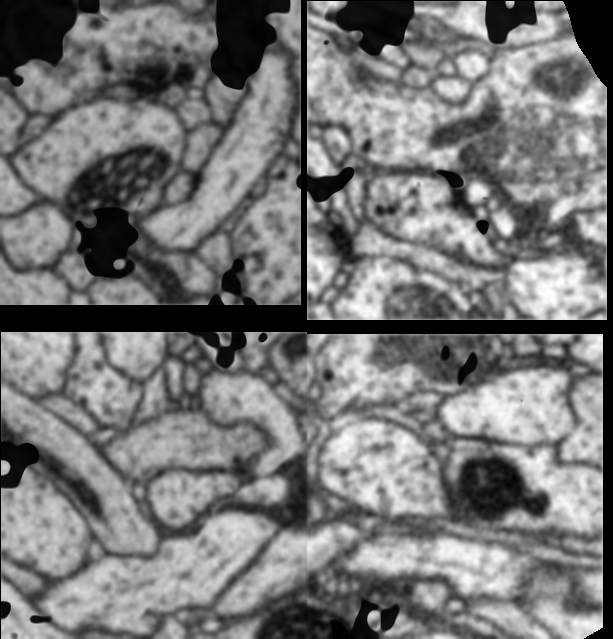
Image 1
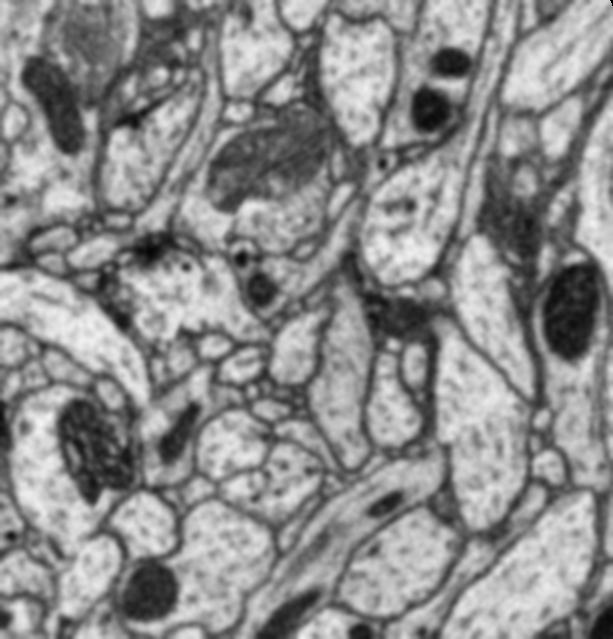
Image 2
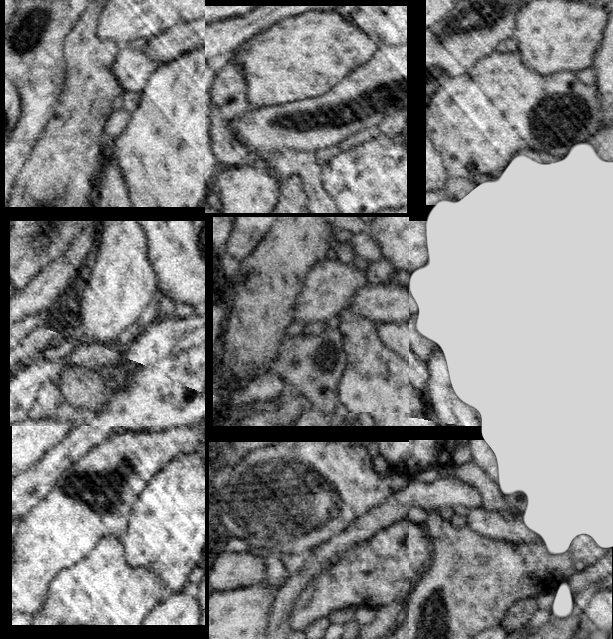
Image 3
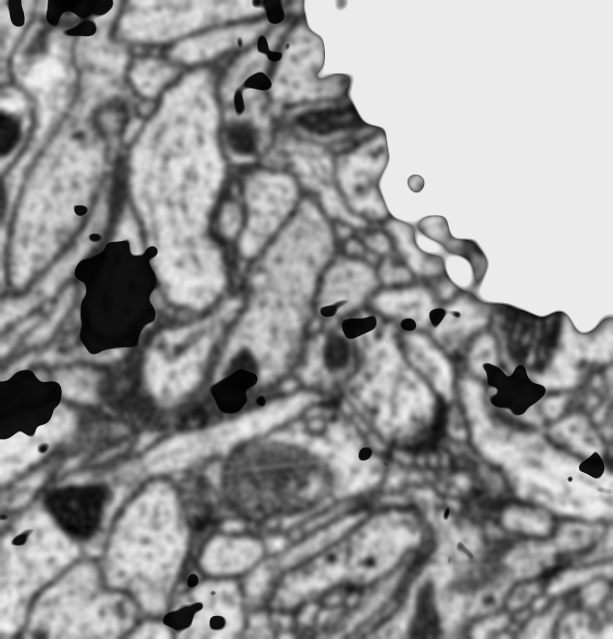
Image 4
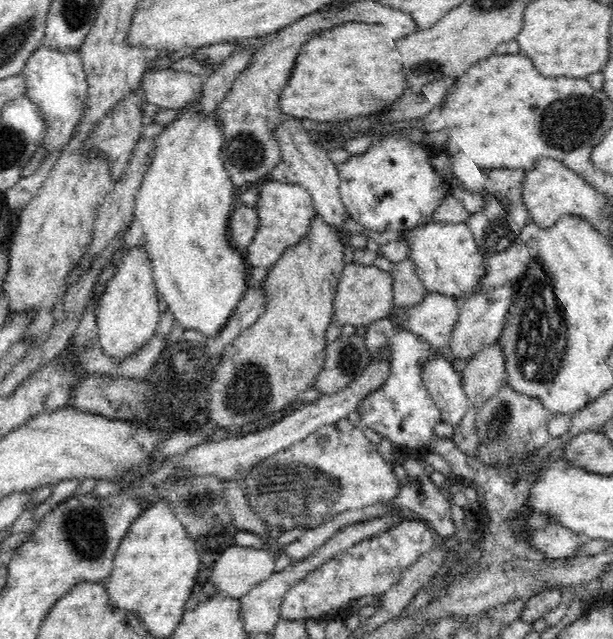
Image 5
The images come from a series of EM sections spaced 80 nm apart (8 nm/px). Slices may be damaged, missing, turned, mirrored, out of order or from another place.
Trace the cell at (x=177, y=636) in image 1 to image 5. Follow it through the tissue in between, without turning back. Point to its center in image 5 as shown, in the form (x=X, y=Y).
(x=169, y=89)

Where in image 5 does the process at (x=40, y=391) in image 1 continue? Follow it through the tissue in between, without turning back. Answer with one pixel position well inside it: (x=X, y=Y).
(x=503, y=114)

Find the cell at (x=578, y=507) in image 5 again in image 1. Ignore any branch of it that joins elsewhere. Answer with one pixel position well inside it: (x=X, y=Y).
(x=256, y=135)

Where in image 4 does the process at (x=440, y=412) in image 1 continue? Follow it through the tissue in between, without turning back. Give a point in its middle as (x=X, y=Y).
(x=148, y=548)

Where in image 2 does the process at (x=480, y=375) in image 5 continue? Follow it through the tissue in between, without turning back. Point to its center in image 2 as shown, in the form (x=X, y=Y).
(x=112, y=397)

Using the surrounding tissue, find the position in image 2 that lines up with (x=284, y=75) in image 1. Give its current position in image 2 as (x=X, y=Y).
(x=10, y=284)

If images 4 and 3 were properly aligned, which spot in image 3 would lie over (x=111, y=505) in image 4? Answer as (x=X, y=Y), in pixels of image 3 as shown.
(x=134, y=493)

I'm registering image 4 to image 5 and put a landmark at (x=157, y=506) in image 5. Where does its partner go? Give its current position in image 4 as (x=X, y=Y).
(x=151, y=495)

